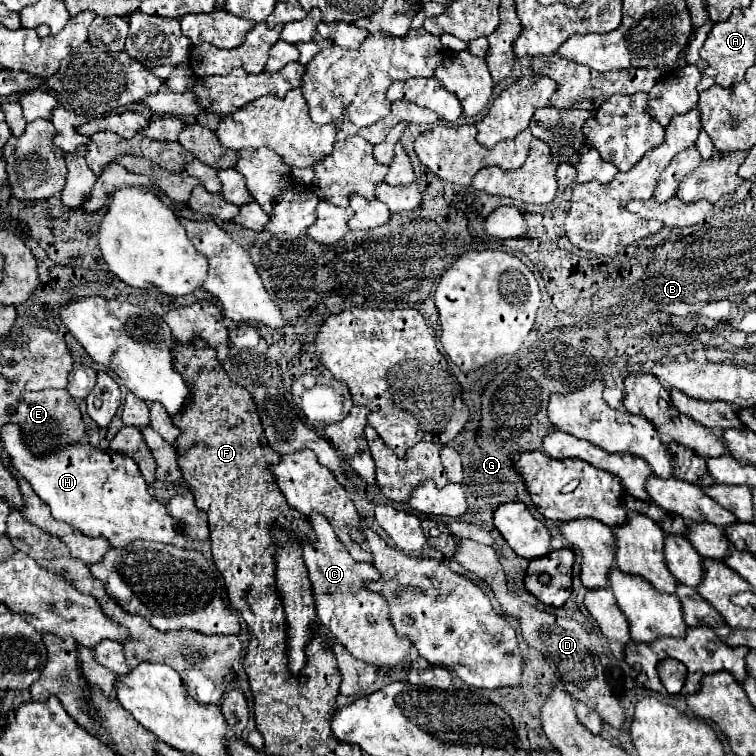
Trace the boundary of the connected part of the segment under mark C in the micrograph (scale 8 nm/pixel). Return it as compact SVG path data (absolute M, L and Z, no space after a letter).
M312 514L308 520L316 532L316 542L306 544L302 548L302 556L310 574L320 624L350 654L354 654L354 658L386 670L396 668L406 660L412 642L408 642L408 638L396 636L396 630L388 614L388 602L384 600L384 596L380 598L378 592L366 588L366 582L380 580L380 572L372 564L352 560L352 556L338 540L338 536L334 534L332 526L324 516Z

